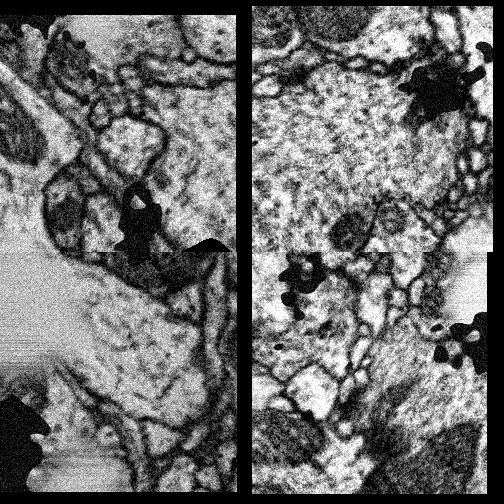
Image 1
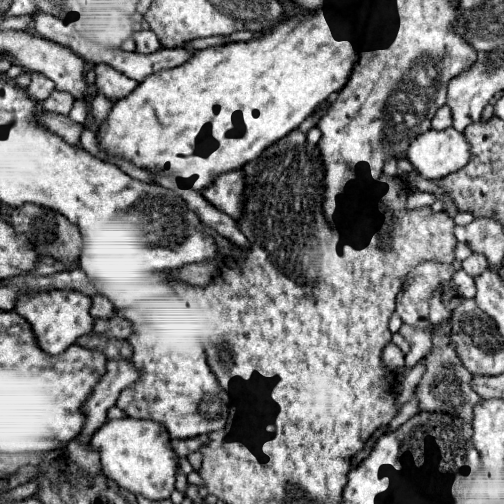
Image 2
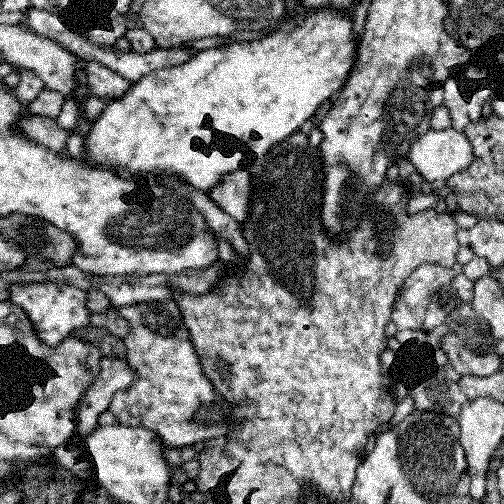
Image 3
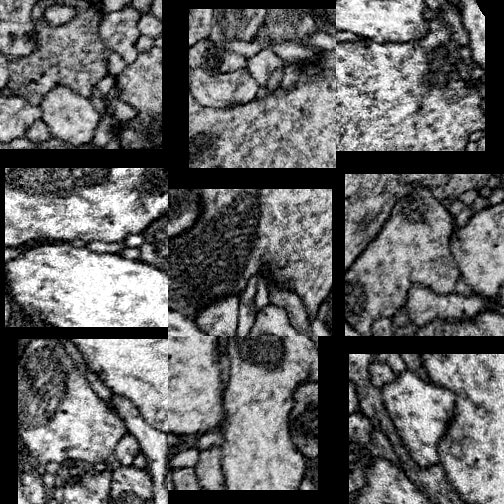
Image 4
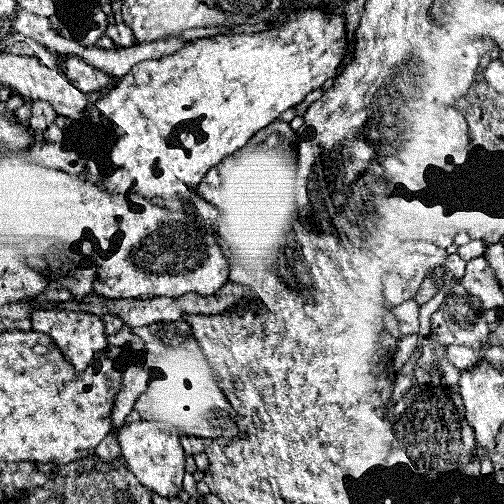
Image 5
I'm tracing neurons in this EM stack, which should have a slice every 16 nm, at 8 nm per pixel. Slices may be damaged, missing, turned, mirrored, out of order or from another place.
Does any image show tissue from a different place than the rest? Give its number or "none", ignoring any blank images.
none

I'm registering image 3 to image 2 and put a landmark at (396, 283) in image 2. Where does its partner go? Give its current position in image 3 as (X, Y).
(393, 289)

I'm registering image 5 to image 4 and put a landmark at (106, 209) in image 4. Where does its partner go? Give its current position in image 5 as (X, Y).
(337, 120)

